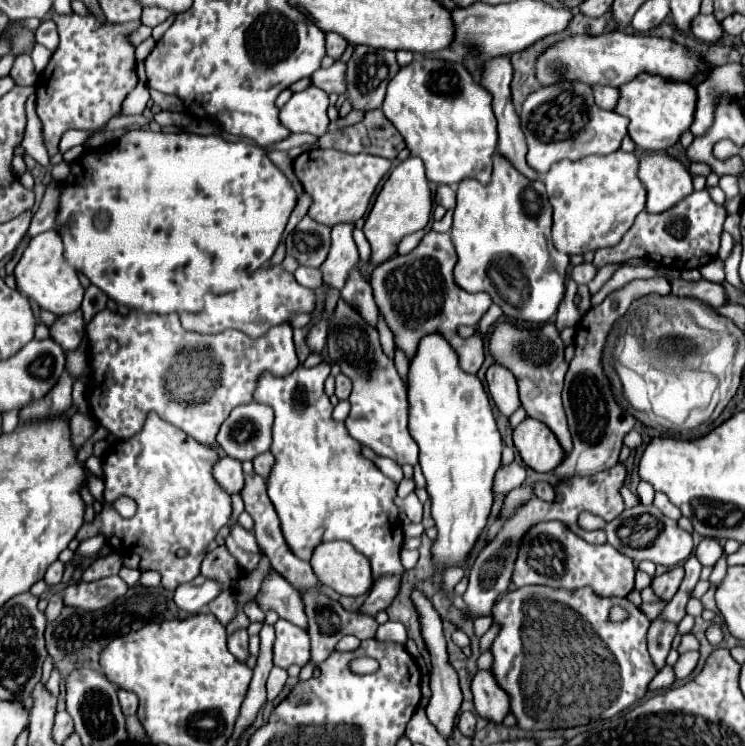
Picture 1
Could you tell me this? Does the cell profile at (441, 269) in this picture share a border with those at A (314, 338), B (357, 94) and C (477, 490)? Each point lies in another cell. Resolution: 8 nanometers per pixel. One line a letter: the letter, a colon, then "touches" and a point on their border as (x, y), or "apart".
A: apart
B: apart
C: touches (452, 349)

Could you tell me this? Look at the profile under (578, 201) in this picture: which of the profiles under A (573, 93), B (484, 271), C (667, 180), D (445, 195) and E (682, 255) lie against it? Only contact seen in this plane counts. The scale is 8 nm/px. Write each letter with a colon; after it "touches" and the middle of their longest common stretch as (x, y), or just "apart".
A: touches (579, 159)
B: touches (552, 220)
C: touches (643, 184)
D: apart
E: touches (623, 235)

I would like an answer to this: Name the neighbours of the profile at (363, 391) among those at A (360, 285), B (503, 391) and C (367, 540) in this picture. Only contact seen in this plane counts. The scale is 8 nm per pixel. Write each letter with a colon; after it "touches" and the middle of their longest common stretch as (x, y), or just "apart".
A: touches (358, 313)
B: apart
C: touches (350, 434)

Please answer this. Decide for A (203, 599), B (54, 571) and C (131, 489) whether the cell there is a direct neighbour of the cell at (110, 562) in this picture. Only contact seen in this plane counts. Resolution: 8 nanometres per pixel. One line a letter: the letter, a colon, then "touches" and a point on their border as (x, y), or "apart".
A: apart
B: apart
C: touches (118, 553)

